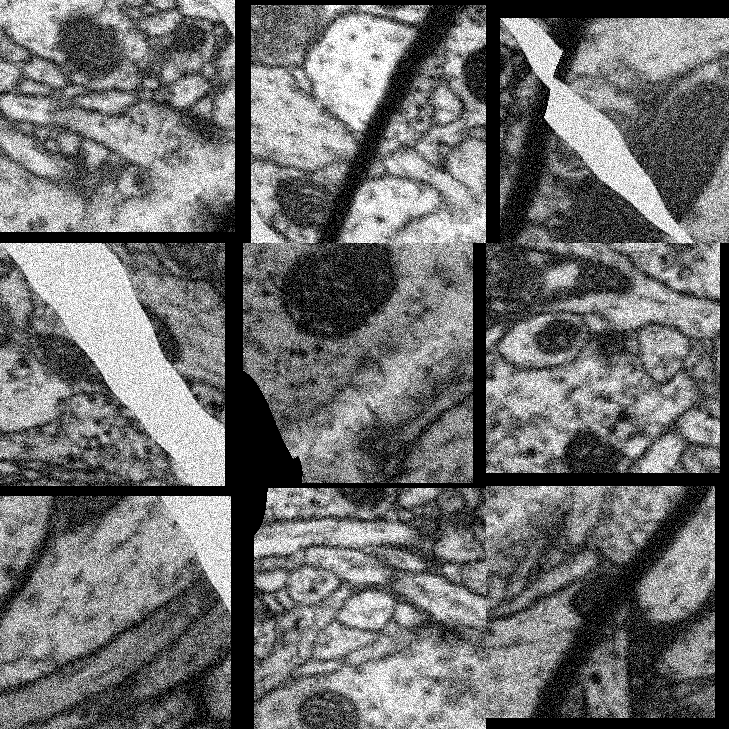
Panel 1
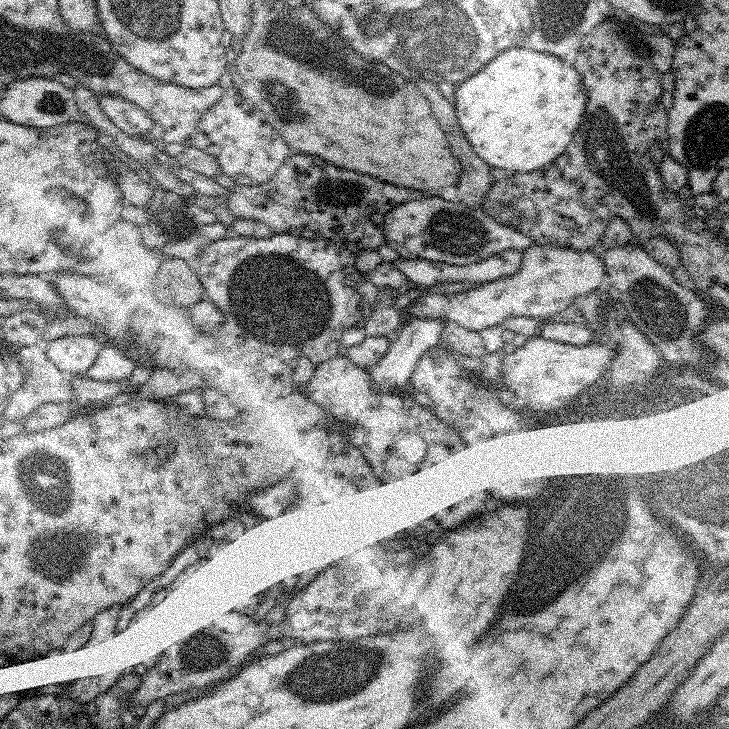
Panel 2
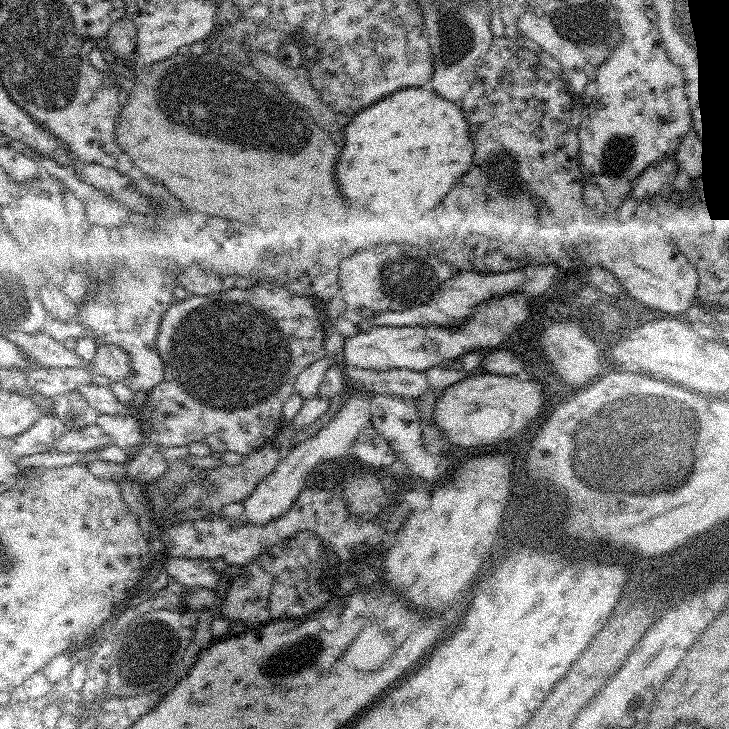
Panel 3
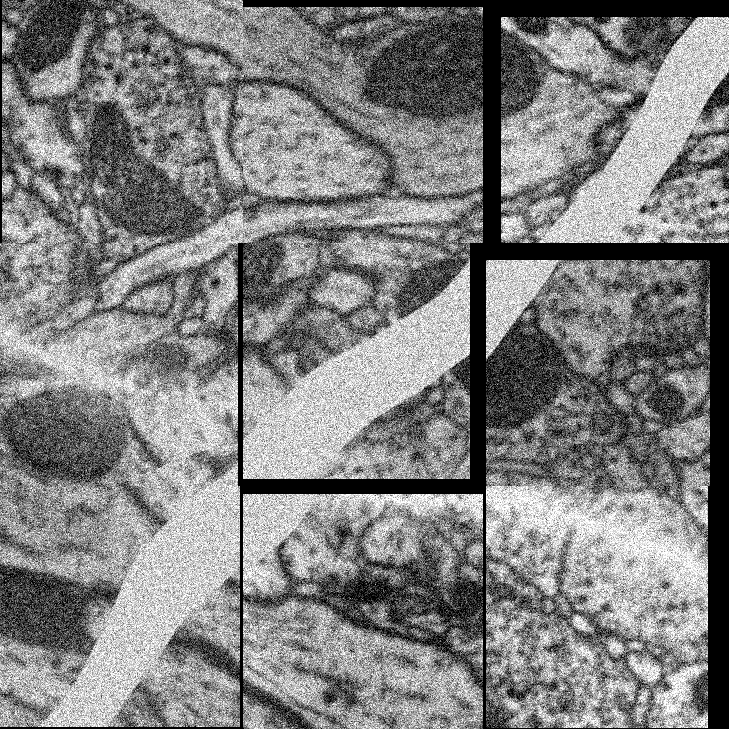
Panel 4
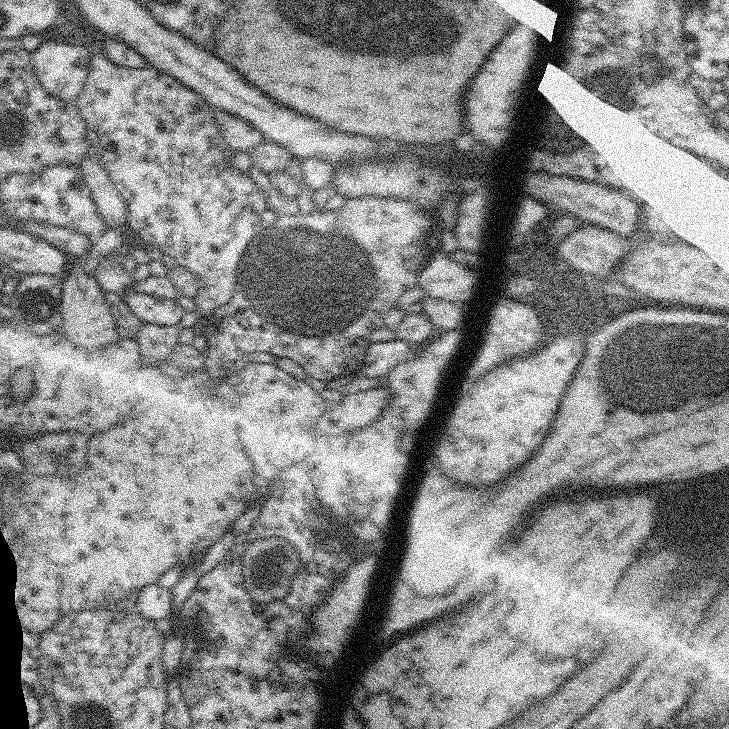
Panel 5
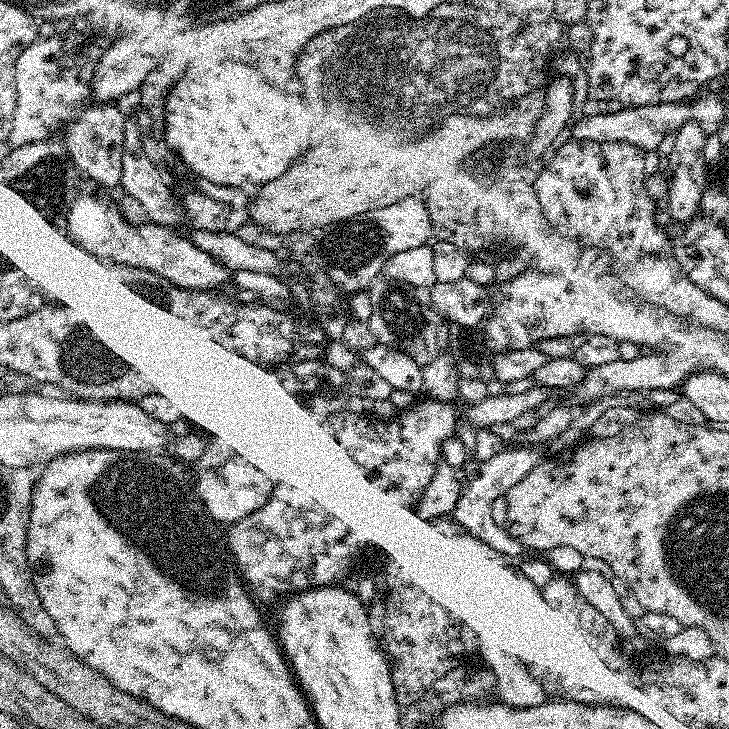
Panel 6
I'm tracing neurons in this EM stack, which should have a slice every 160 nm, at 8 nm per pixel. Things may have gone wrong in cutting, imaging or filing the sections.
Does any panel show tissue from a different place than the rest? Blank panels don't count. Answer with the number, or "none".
none

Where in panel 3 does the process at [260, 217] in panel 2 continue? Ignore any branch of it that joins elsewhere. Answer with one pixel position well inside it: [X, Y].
[522, 209]

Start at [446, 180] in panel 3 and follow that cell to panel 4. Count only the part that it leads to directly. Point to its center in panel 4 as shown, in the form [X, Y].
[286, 150]

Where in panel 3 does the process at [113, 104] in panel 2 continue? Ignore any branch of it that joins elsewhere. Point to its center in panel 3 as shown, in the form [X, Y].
[13, 161]

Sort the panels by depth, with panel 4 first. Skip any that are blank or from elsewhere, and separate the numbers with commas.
4, 5, 3, 2, 1, 6

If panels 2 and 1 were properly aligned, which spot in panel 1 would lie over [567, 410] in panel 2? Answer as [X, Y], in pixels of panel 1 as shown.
[668, 92]

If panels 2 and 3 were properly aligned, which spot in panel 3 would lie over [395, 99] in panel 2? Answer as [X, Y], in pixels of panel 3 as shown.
[299, 150]

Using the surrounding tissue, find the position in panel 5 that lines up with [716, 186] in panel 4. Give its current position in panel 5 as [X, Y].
[113, 84]

